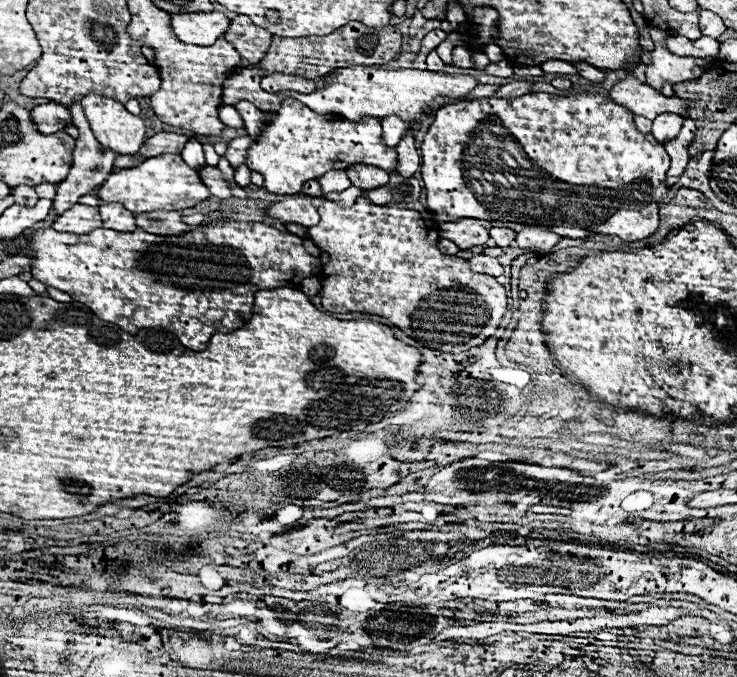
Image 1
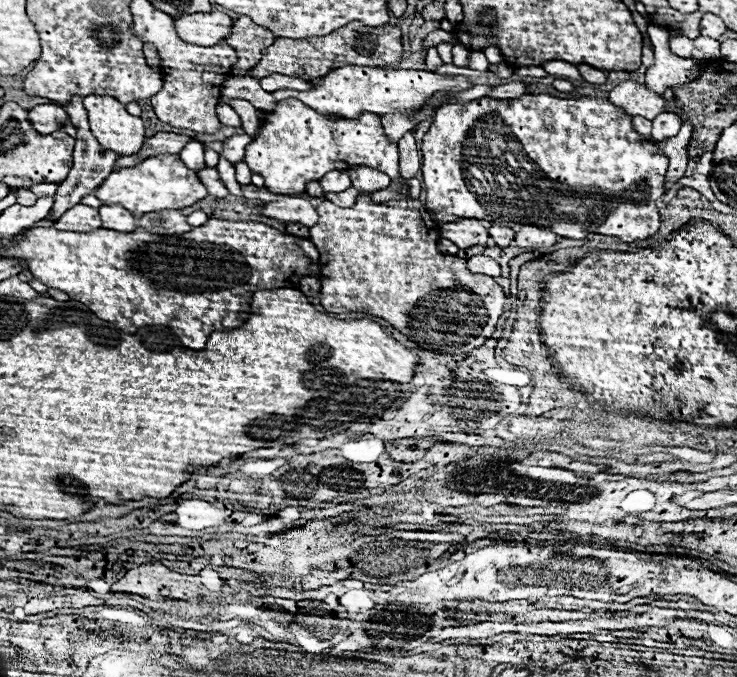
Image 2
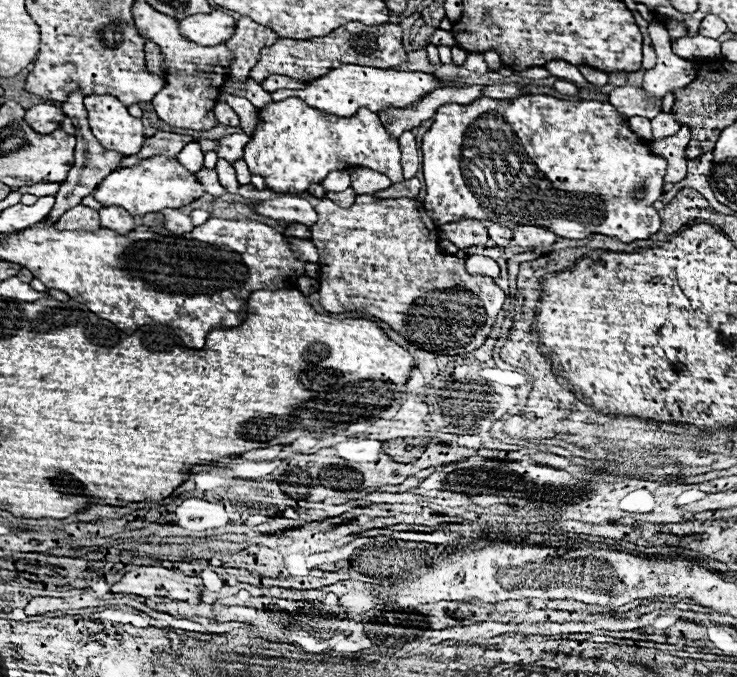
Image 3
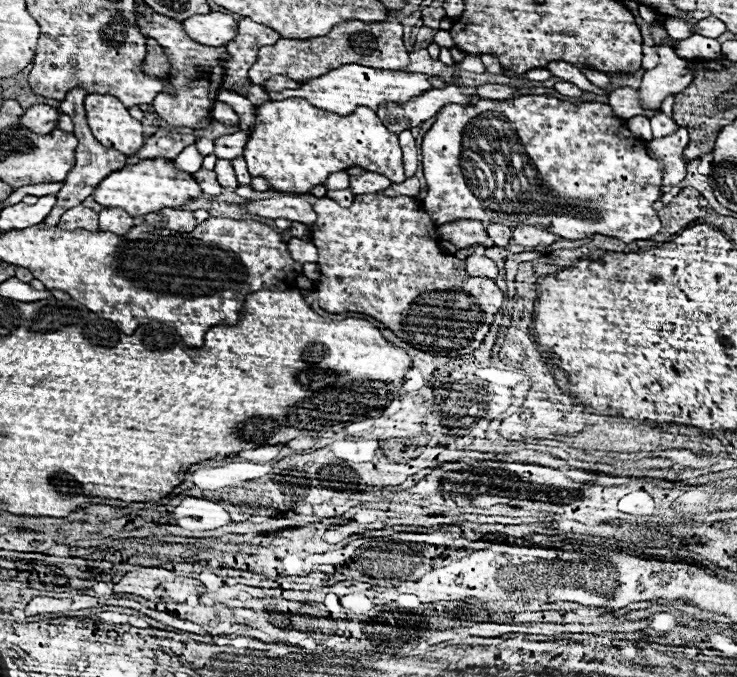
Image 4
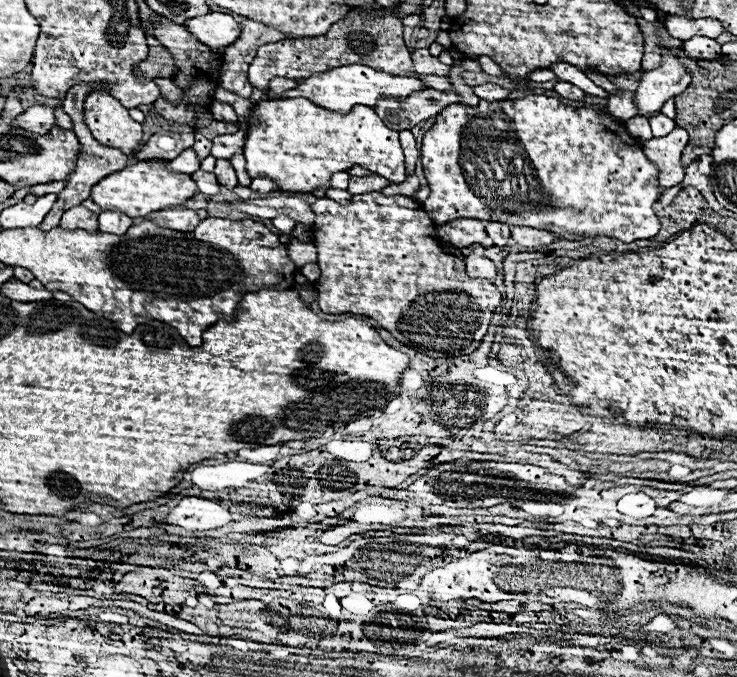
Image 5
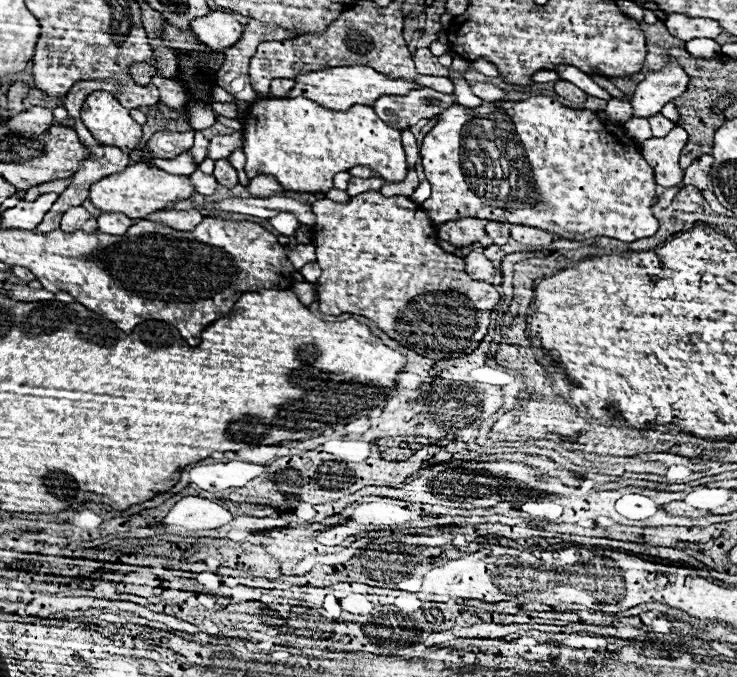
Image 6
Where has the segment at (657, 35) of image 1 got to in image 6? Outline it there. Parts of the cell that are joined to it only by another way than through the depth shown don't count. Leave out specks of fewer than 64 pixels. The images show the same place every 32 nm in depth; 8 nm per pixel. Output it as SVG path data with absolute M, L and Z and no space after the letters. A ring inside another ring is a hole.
M670 58L662 70L648 72L646 78L638 84L636 92L632 94L634 116L650 118L652 114L658 114L668 100L674 100L686 90L688 82L688 74L674 58Z

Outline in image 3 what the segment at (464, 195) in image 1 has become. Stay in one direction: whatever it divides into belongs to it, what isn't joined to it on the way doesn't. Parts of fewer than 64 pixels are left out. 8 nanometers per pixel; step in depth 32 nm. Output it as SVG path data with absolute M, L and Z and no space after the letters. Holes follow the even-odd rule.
M524 94L516 100L492 100L492 98L478 98L472 104L444 104L436 110L436 120L430 126L430 130L424 134L421 144L423 155L422 172L426 182L426 200L424 208L432 214L436 224L446 224L462 218L476 218L476 220L490 220L496 224L504 224L508 228L518 226L538 226L548 228L554 234L570 240L582 240L590 234L604 234L614 236L622 242L636 242L636 240L648 240L660 230L660 218L658 210L654 208L654 202L664 194L664 174L666 174L666 160L662 156L656 156L652 152L652 142L636 136L630 128L630 122L626 116L622 116L610 102L600 100L560 100L546 94ZM500 116L502 122L508 124L508 130L500 130Z

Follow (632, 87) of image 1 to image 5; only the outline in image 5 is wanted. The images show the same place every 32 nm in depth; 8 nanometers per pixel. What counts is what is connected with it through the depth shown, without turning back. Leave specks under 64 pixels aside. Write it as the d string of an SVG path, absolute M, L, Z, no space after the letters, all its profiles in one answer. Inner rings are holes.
M618 90L616 94L610 94L610 98L608 98L610 114L620 122L634 118L638 114L634 96L636 96L636 92L630 92L630 90Z

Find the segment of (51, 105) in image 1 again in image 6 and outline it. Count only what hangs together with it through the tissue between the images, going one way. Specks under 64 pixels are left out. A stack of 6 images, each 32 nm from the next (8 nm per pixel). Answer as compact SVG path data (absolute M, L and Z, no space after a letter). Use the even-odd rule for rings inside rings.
M34 106L26 112L20 112L18 116L14 116L8 122L10 130L24 130L24 132L32 132L32 134L44 134L50 126L54 124L54 116L50 108L42 108L42 106Z

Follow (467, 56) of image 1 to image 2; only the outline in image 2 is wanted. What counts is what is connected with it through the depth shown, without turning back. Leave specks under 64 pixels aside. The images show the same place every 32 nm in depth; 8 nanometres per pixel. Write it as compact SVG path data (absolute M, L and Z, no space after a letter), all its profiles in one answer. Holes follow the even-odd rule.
M456 44L452 48L452 54L454 54L454 66L460 66L460 68L466 68L468 66L468 56L470 56L470 50L464 48L462 44Z

